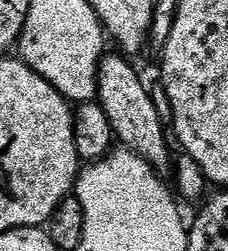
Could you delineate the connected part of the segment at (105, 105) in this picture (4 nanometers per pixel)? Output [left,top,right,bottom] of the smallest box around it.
[96,54,174,173]

